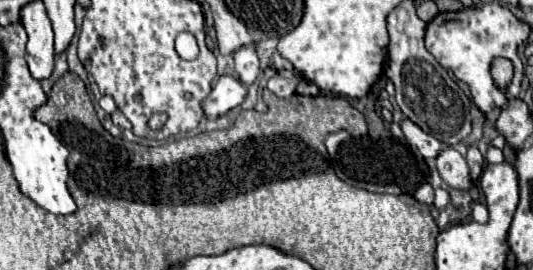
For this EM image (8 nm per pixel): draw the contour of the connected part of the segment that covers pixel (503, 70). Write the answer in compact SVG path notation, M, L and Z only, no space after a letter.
M497 58L497 60L493 62L491 72L493 72L493 78L495 78L495 82L497 82L499 86L507 86L509 80L513 77L513 65L509 60Z

